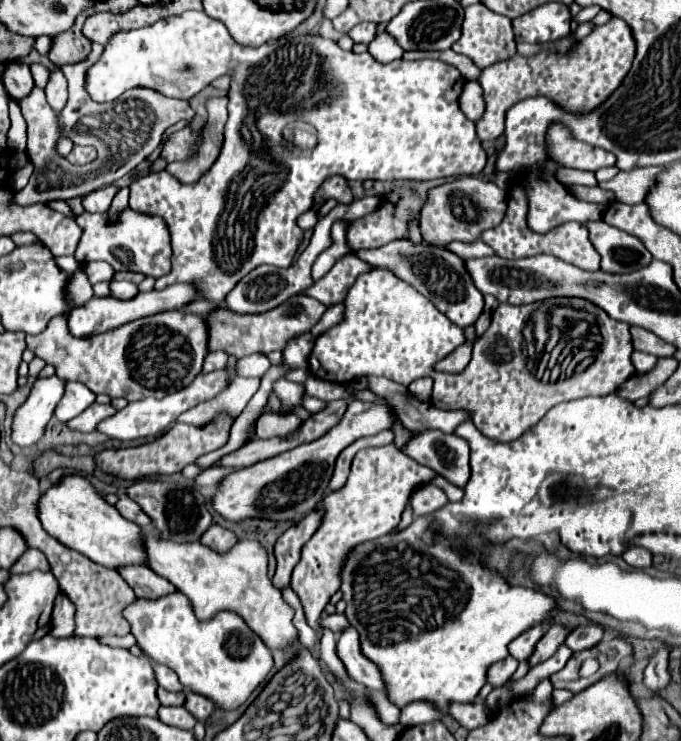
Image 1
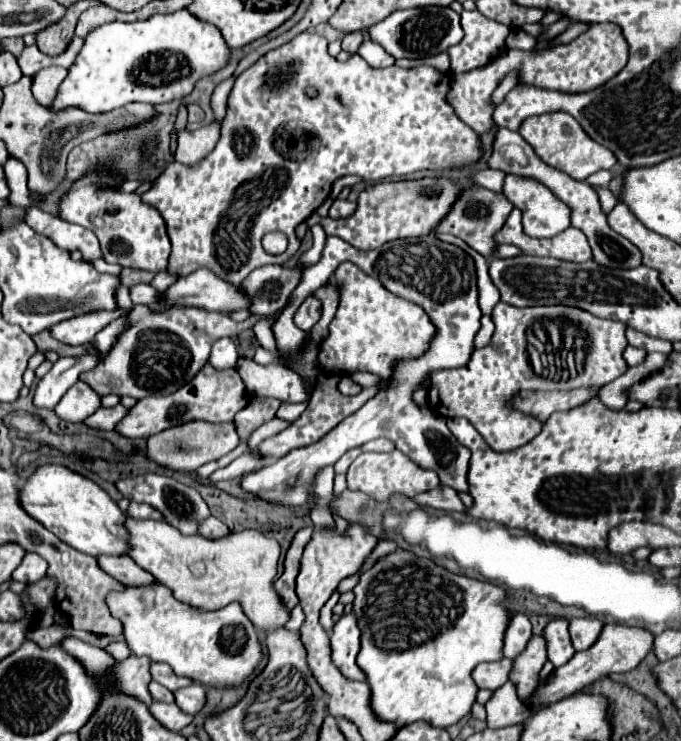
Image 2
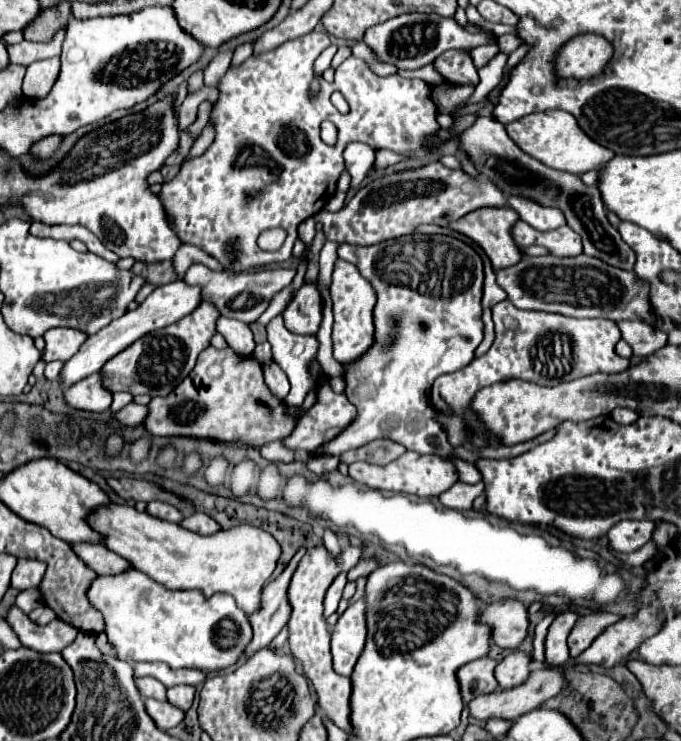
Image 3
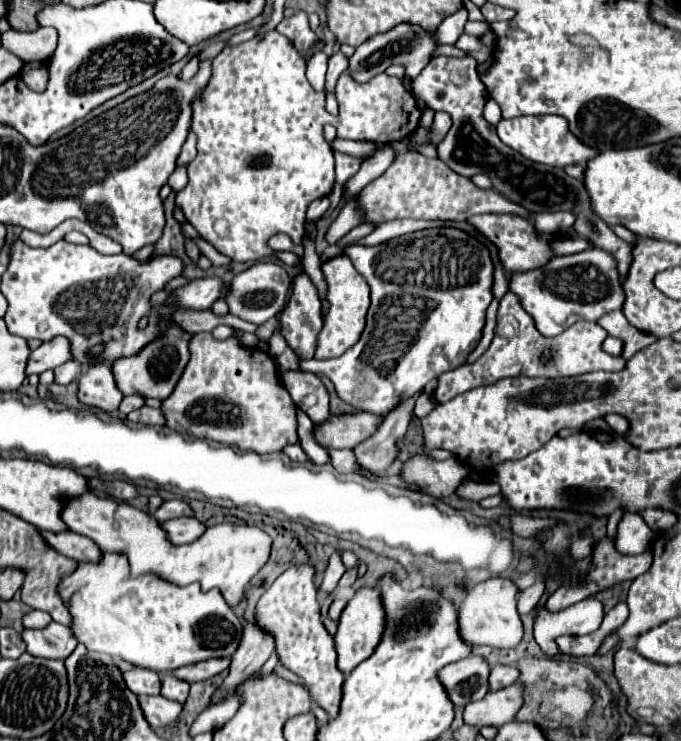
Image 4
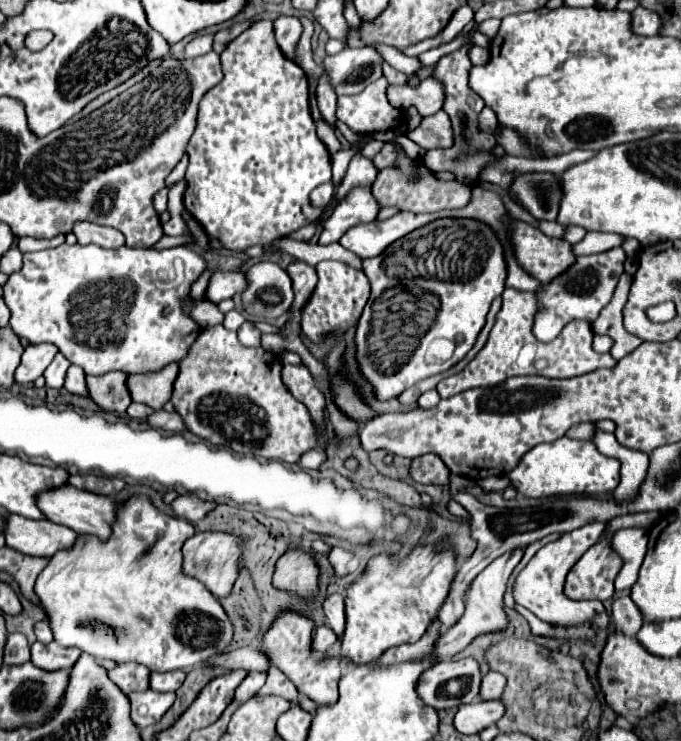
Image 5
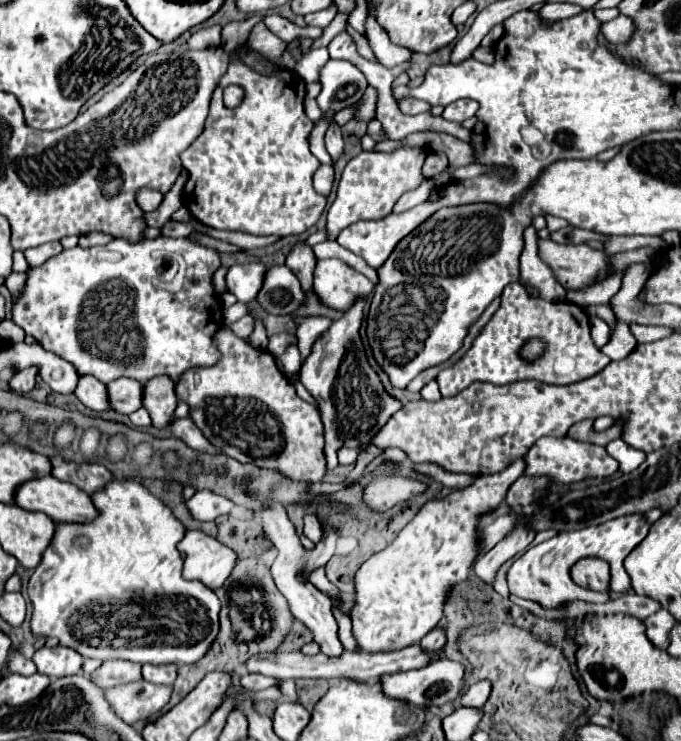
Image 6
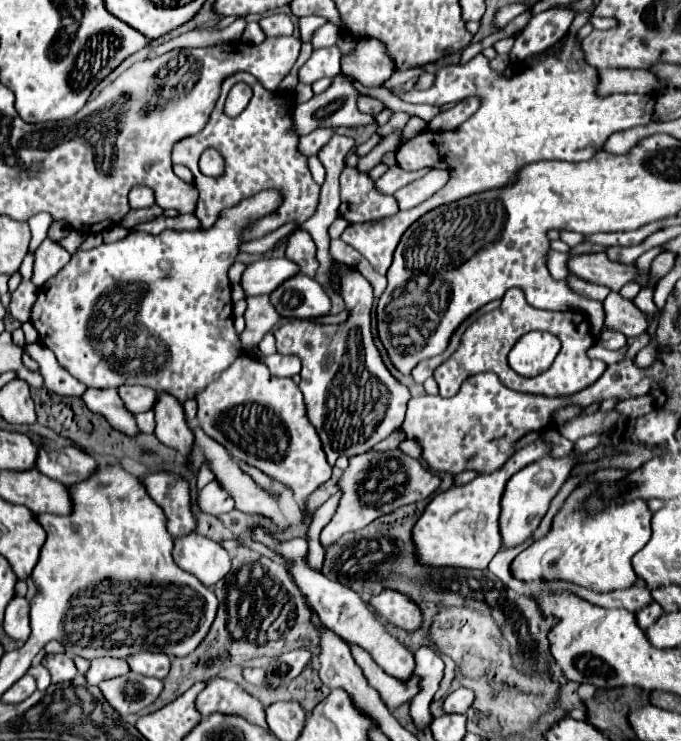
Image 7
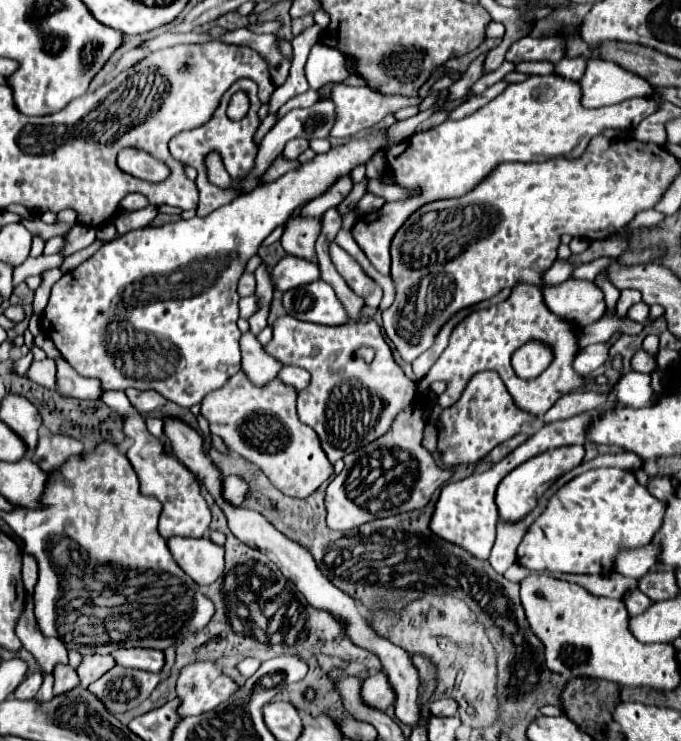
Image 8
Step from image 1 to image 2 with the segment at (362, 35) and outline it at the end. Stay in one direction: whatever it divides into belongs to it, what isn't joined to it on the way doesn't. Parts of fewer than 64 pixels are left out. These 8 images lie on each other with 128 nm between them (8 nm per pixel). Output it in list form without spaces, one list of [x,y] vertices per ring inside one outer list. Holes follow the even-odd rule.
[[[356,32],[356,34],[346,34],[344,40],[342,40],[342,50],[354,54],[354,52],[358,50],[360,42],[362,42],[362,34],[360,34],[360,32]]]

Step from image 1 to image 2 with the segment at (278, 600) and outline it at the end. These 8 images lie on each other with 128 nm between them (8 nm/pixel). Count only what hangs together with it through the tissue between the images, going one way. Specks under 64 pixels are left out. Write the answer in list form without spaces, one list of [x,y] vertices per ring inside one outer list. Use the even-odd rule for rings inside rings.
[[[126,516],[124,526],[130,534],[128,554],[134,558],[136,564],[140,564],[146,572],[150,572],[156,578],[156,582],[168,586],[178,600],[188,602],[190,606],[200,610],[218,610],[236,600],[240,602],[244,614],[250,618],[250,622],[256,626],[258,632],[274,632],[288,622],[290,614],[288,610],[284,610],[284,604],[280,602],[280,596],[272,586],[280,558],[280,544],[274,538],[268,538],[258,530],[242,530],[242,532],[230,532],[218,540],[208,540],[200,534],[184,536],[180,530],[176,530],[164,520],[160,522],[136,520],[130,516]]]

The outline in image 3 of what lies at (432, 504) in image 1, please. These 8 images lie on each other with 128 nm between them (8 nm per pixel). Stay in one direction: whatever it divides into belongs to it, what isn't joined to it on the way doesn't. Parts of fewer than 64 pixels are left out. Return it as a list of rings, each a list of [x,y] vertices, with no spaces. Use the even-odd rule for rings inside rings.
[[[458,482],[458,484],[454,484],[448,492],[440,494],[438,498],[440,498],[440,502],[442,502],[446,508],[470,510],[474,498],[478,498],[480,494],[484,494],[484,482],[478,482],[478,484]]]

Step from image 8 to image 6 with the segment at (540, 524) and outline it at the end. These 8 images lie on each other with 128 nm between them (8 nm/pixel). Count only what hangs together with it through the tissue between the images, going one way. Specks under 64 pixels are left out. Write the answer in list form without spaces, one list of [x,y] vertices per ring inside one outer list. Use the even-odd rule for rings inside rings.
[[[626,514],[624,518],[614,518],[612,522],[604,522],[600,526],[584,528],[584,530],[572,530],[572,532],[560,532],[554,538],[528,548],[508,570],[508,586],[510,592],[516,596],[524,596],[528,600],[536,600],[542,606],[560,606],[560,602],[566,600],[588,600],[588,602],[606,602],[610,594],[626,592],[630,590],[630,576],[624,568],[624,558],[648,536],[650,524],[642,514]],[[580,558],[600,558],[610,564],[609,590],[606,592],[594,592],[590,588],[578,586],[570,570]]]

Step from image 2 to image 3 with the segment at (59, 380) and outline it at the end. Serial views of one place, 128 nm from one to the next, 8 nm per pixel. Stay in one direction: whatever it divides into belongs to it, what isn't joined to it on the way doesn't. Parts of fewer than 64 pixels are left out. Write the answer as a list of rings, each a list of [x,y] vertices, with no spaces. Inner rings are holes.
[[[184,280],[166,284],[156,288],[146,300],[135,310],[128,311],[119,319],[113,320],[108,326],[98,331],[98,334],[90,336],[78,350],[76,356],[72,356],[66,364],[64,370],[60,372],[60,382],[64,386],[72,386],[76,382],[80,382],[82,378],[88,378],[90,374],[98,372],[112,356],[116,356],[118,352],[122,352],[124,348],[128,348],[130,344],[134,344],[136,340],[140,340],[142,336],[150,334],[160,328],[166,328],[174,322],[178,322],[180,318],[188,316],[190,312],[196,310],[196,306],[202,302],[202,288],[200,286],[190,286]]]

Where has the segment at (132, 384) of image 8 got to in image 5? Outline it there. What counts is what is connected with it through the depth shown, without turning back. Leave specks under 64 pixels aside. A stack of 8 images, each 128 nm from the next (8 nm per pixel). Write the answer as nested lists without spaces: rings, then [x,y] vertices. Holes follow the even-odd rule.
[[[62,244],[58,248],[52,248],[52,250],[42,250],[42,252],[32,252],[32,254],[24,254],[24,266],[20,272],[14,272],[10,274],[8,282],[4,284],[4,302],[6,306],[10,308],[10,328],[18,334],[18,336],[24,336],[28,342],[32,344],[42,344],[42,342],[50,342],[54,344],[72,364],[84,368],[86,374],[92,374],[92,376],[102,376],[106,372],[112,372],[112,370],[122,370],[126,374],[146,374],[146,372],[158,372],[162,370],[164,366],[172,364],[172,362],[180,362],[182,358],[186,358],[190,346],[196,342],[196,338],[200,336],[202,328],[184,312],[184,302],[190,294],[190,288],[192,284],[198,280],[198,276],[206,270],[206,260],[194,252],[192,248],[188,246],[178,246],[178,248],[168,248],[168,250],[156,250],[156,248],[128,248],[128,246],[120,246],[120,248],[114,248],[114,250],[108,250],[108,248],[100,248],[96,244],[88,244],[88,246],[80,246],[80,244],[74,244],[74,246],[68,246],[68,244]],[[176,262],[182,262],[184,264],[184,278],[176,282]]]

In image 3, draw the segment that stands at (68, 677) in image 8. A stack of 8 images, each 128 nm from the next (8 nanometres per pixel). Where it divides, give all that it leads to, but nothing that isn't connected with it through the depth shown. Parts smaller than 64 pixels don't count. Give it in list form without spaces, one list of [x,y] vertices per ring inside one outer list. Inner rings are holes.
[[[16,606],[8,614],[8,624],[18,634],[20,642],[26,648],[42,652],[42,654],[62,652],[66,646],[70,646],[76,640],[76,634],[78,634],[76,628],[60,620],[52,620],[50,624],[46,624],[46,628],[40,628]]]

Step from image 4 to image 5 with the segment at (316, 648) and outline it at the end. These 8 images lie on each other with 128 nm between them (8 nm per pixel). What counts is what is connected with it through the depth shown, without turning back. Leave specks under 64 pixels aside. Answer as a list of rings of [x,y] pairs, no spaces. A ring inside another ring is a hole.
[[[296,612],[280,614],[274,626],[264,634],[262,638],[262,650],[272,658],[272,666],[280,668],[296,686],[296,690],[310,700],[314,700],[318,706],[326,706],[336,702],[338,698],[338,680],[340,680],[340,660],[332,658],[330,654],[316,654],[312,652],[312,632],[314,622],[310,618],[304,618]]]

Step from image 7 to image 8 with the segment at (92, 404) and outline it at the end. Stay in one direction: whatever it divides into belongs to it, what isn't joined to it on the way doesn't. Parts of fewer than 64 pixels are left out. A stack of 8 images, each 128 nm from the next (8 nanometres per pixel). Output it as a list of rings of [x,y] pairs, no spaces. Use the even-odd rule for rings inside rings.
[[[104,392],[102,398],[104,404],[108,404],[112,410],[126,416],[124,422],[124,434],[132,440],[132,448],[126,452],[128,460],[132,462],[138,478],[140,478],[140,492],[154,496],[162,502],[162,514],[160,514],[160,534],[168,540],[172,536],[190,536],[200,538],[210,526],[210,508],[206,500],[200,494],[200,484],[196,476],[176,458],[168,458],[164,452],[164,444],[158,442],[148,430],[138,412],[132,410],[132,404],[124,392]]]

